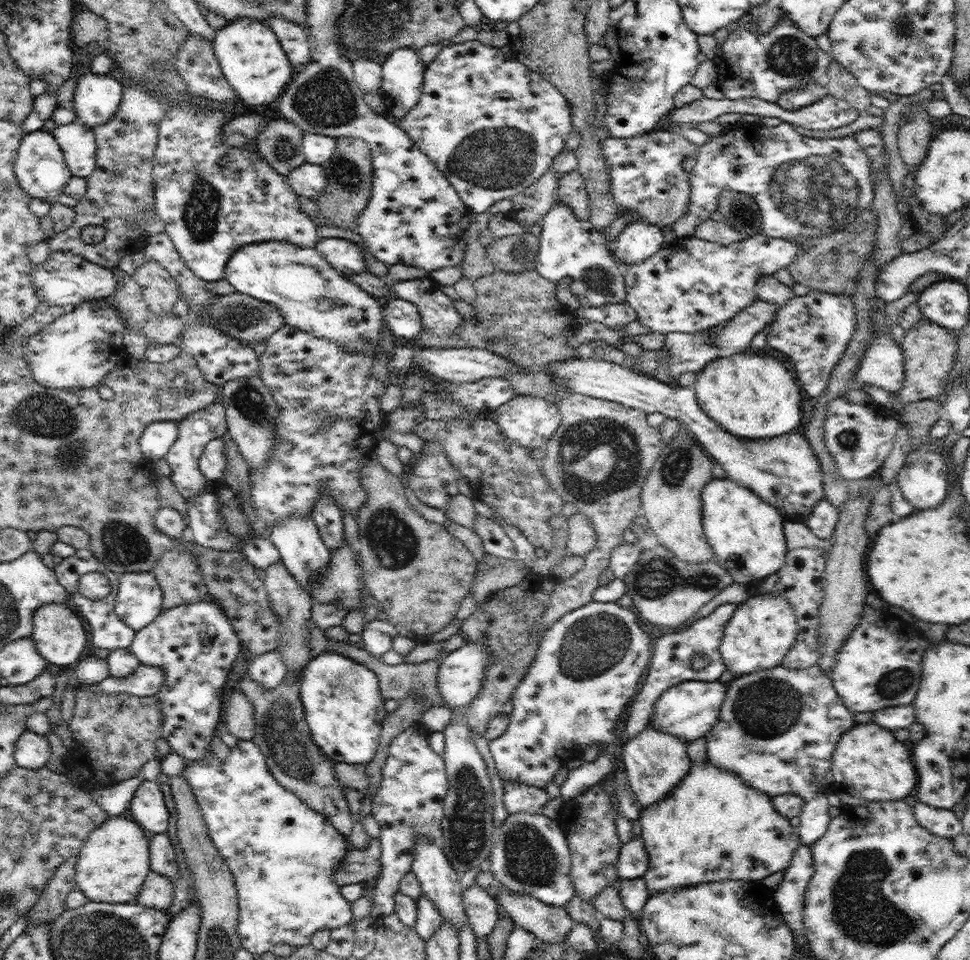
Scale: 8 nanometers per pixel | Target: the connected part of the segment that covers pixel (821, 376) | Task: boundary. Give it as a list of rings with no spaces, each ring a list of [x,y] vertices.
[[[810,290],[806,296],[795,296],[789,304],[780,308],[774,322],[770,324],[770,330],[766,336],[766,349],[780,355],[791,365],[802,390],[804,389],[814,399],[826,392],[831,373],[844,354],[856,330],[857,318],[851,298],[851,296],[843,294]]]

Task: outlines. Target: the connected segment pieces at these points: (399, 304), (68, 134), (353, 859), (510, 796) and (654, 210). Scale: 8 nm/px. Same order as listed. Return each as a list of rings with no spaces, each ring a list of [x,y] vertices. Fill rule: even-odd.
[[[396,297],[390,298],[387,305],[383,309],[383,318],[393,334],[407,339],[420,333],[420,329],[423,328],[420,311],[414,304]]]
[[[74,121],[56,125],[52,133],[73,176],[88,178],[97,163],[94,131],[84,123]]]
[[[372,839],[365,848],[349,850],[348,855],[334,870],[334,881],[342,886],[376,879],[381,866],[380,840]]]
[[[505,782],[503,785],[503,803],[508,814],[518,811],[540,813],[544,803],[551,799],[544,789],[532,784]]]
[[[659,130],[636,137],[607,137],[602,141],[602,153],[610,169],[610,187],[618,214],[630,213],[630,222],[646,221],[660,229],[675,224],[688,211],[691,186],[689,172],[682,167],[684,159],[697,156],[699,146],[675,131]]]

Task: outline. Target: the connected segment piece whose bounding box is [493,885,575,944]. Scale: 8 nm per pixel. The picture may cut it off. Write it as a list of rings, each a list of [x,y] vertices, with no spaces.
[[[501,885],[493,886],[493,894],[514,924],[529,930],[539,942],[562,944],[575,924],[565,907],[544,904],[530,894],[516,894]]]

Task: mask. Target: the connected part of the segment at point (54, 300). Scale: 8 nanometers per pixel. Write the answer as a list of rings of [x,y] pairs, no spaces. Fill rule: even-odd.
[[[63,251],[52,253],[44,265],[34,266],[32,279],[40,302],[68,308],[86,300],[111,298],[118,287],[118,278],[110,267],[93,264],[79,255],[73,256],[70,252]]]

